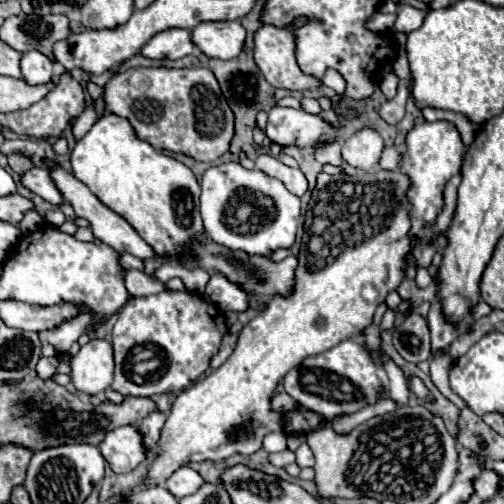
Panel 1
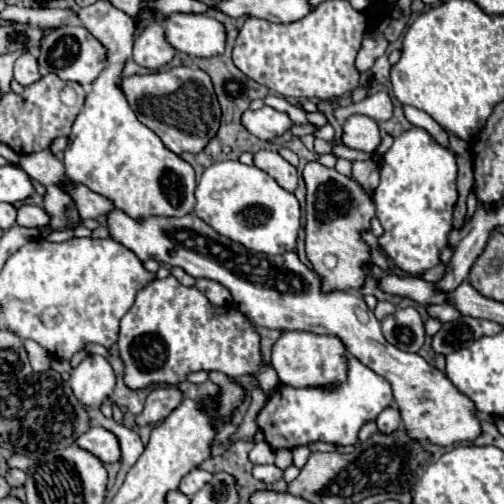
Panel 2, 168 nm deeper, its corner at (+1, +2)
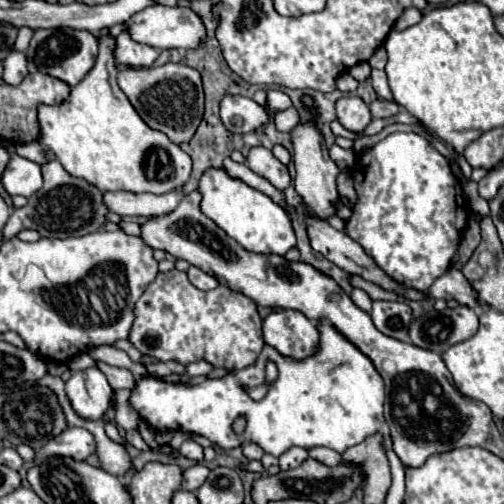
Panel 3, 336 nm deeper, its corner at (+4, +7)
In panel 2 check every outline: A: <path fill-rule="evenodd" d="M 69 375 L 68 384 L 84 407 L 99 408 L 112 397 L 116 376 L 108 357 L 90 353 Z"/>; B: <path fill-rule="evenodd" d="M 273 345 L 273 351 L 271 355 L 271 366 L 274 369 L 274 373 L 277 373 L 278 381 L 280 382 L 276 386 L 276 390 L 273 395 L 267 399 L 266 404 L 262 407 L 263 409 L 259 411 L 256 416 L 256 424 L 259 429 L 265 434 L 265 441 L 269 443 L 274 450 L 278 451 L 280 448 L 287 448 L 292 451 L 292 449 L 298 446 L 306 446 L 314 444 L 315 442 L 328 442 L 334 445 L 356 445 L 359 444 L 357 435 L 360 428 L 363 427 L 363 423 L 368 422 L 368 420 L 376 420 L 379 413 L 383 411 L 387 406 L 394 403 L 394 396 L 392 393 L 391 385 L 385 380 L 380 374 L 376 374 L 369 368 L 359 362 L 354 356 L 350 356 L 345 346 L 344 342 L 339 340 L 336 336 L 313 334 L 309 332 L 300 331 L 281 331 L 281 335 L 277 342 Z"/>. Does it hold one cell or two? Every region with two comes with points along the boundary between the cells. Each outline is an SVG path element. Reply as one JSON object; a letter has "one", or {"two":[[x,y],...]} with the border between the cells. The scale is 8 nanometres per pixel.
{"A":"one","B":{"two":[[350,356],[347,359],[347,380],[335,388],[293,388],[280,384]]}}

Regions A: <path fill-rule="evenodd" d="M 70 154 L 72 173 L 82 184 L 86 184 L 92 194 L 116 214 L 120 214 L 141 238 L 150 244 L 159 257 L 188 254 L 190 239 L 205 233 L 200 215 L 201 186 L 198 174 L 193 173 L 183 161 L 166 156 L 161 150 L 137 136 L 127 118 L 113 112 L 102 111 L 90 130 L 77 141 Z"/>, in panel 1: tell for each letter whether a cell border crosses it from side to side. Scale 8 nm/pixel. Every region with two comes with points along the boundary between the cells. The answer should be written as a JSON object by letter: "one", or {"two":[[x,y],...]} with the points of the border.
{"A":"one"}

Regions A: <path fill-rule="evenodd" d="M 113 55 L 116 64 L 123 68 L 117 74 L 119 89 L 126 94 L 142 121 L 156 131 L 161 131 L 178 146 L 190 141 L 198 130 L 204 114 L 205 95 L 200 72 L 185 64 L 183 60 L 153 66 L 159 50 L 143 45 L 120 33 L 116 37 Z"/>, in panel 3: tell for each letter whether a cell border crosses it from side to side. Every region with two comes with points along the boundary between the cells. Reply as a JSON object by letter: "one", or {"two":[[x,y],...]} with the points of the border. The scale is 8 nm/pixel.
{"A":{"two":[[152,66],[137,67],[123,67]]}}

